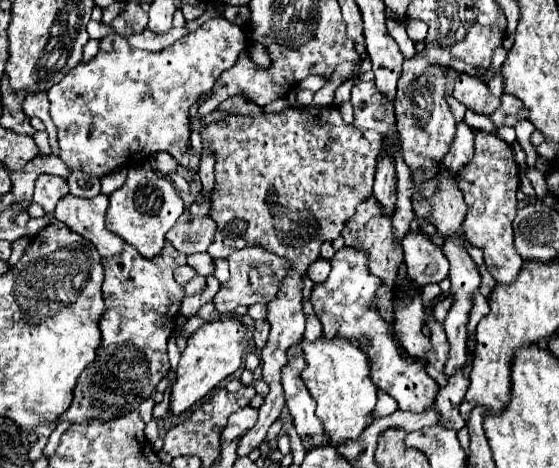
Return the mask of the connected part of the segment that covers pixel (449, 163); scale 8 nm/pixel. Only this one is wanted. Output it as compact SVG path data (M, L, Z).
M461 122L457 124L457 136L451 144L451 150L441 164L445 164L445 168L449 168L449 172L453 172L453 178L457 180L461 168L465 168L469 160L473 160L473 130L465 122Z

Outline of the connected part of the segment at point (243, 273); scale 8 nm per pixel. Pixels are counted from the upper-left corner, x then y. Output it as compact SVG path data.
M249 246L249 248L237 250L227 258L227 262L231 268L231 278L227 283L221 284L213 298L213 304L221 314L231 314L235 306L251 306L255 302L267 304L269 300L275 298L275 294L279 290L279 282L283 280L285 272L291 268L291 264L285 258L277 258L275 254L271 254L259 246Z

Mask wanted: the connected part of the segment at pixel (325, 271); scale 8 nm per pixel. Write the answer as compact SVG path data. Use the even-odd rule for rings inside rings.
M317 260L315 264L311 264L311 266L309 266L309 270L307 270L307 278L311 278L315 284L317 284L317 282L323 282L323 280L327 279L330 270L330 262Z

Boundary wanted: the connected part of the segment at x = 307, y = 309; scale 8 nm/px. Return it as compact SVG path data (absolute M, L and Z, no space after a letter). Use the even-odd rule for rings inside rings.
M307 300L305 304L303 304L303 312L305 312L306 316L305 338L313 342L313 340L321 338L323 330L321 330L321 323L316 317L315 312L313 312L310 300Z

